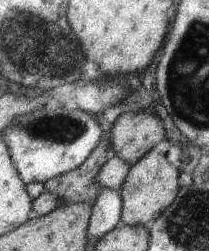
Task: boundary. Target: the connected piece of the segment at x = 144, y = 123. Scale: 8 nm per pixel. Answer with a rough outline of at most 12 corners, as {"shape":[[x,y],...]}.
{"shape":[[162,111],[122,113],[111,147],[129,164],[165,138]]}

